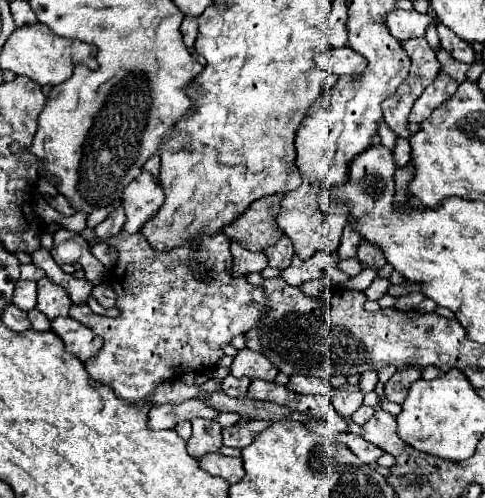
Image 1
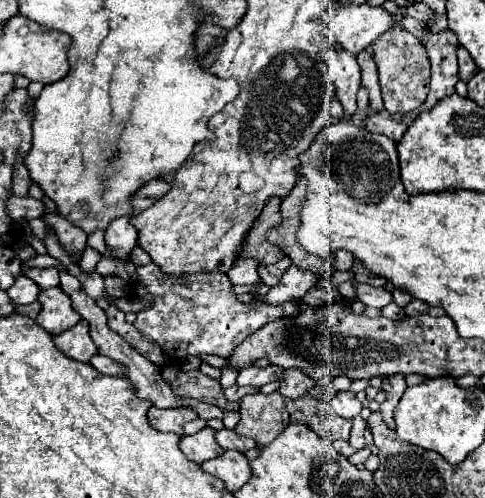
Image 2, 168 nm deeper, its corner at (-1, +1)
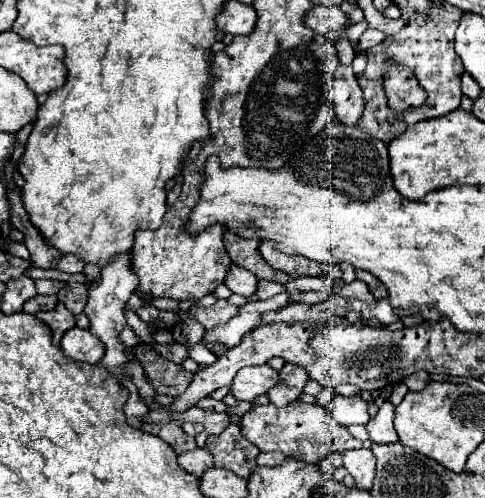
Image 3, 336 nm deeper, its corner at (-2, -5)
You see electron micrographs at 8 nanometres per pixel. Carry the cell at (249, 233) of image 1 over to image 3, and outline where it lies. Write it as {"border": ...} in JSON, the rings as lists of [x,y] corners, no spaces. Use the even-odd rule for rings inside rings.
{"border":[[[225,232],[223,242],[225,242],[225,248],[227,248],[231,260],[235,264],[247,268],[249,272],[253,272],[259,280],[269,280],[269,282],[279,282],[279,284],[287,284],[291,280],[289,274],[273,270],[263,260],[263,256],[259,254],[259,240],[243,240],[235,234]]]}

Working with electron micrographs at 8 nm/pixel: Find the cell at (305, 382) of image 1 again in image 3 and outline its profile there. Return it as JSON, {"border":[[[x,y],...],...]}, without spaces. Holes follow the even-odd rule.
{"border":[[[287,362],[279,370],[279,382],[267,392],[269,402],[275,406],[287,406],[289,402],[299,398],[307,380],[309,380],[309,376],[307,376],[307,370],[303,370],[303,366]]]}

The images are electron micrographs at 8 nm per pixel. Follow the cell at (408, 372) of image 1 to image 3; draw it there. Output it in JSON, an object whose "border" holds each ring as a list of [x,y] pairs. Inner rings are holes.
{"border":[[[383,402],[383,406],[379,408],[377,416],[369,418],[369,422],[365,424],[365,430],[369,432],[369,438],[377,444],[393,444],[397,442],[397,434],[393,428],[393,404],[391,402]]]}

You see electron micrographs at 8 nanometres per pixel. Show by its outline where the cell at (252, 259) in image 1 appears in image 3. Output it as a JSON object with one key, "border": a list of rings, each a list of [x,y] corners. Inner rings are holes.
{"border":[[[231,264],[229,272],[227,272],[227,276],[225,276],[225,286],[227,286],[233,294],[241,294],[241,296],[249,298],[249,296],[253,296],[255,290],[257,290],[257,278],[255,278],[249,270],[245,270],[245,268],[237,266],[237,264]]]}

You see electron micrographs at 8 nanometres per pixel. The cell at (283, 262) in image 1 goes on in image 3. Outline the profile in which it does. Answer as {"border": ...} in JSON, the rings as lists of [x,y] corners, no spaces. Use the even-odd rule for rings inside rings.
{"border":[[[259,280],[259,288],[257,288],[257,298],[259,300],[267,300],[275,294],[281,294],[285,290],[283,284],[275,284],[275,282],[267,282],[267,280]]]}

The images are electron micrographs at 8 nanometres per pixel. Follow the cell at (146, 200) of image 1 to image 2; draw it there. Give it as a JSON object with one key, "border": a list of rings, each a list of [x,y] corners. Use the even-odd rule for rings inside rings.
{"border":[[[132,214],[114,218],[110,222],[110,226],[106,228],[106,244],[116,250],[116,258],[120,258],[120,260],[128,260],[130,250],[136,246],[138,232],[130,224],[130,216]]]}

